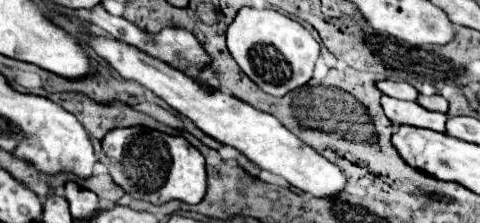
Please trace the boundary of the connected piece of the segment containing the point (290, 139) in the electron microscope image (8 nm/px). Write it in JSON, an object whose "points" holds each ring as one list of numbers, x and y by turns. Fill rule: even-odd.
{"points":[[90,35,86,39,90,43,94,43,92,45,94,51,112,69,116,69,124,79,130,79,130,81,144,85,154,95,164,99,174,111,188,117,202,133,210,135,212,139,216,139,224,145,238,149,260,169,266,169,274,175,284,177,292,187,306,191,318,199,320,197,334,199,340,193,344,193,346,177,342,175,342,171,334,163,324,159,316,149,312,149,310,145,300,141,294,133,290,133,276,117,262,113,262,111,254,109,252,105,248,105,236,97,224,95,222,91,210,93,210,91,202,89,196,81,186,77,184,73,172,69,170,65,166,65,166,63,146,55,144,51,140,51,132,45,126,45,118,39,110,39,110,37,102,37,102,35]]}

